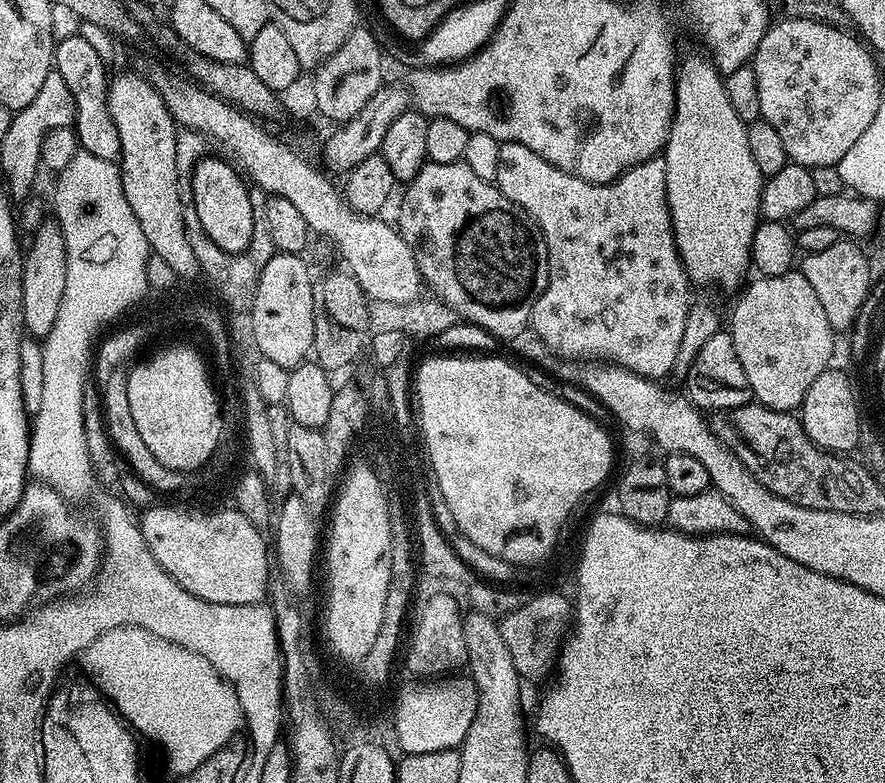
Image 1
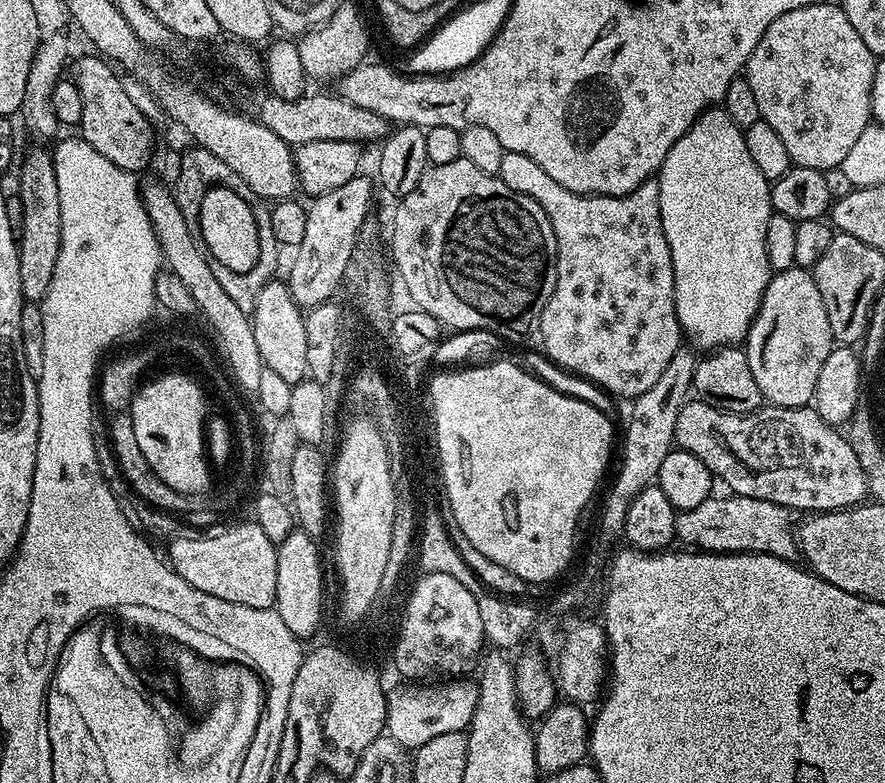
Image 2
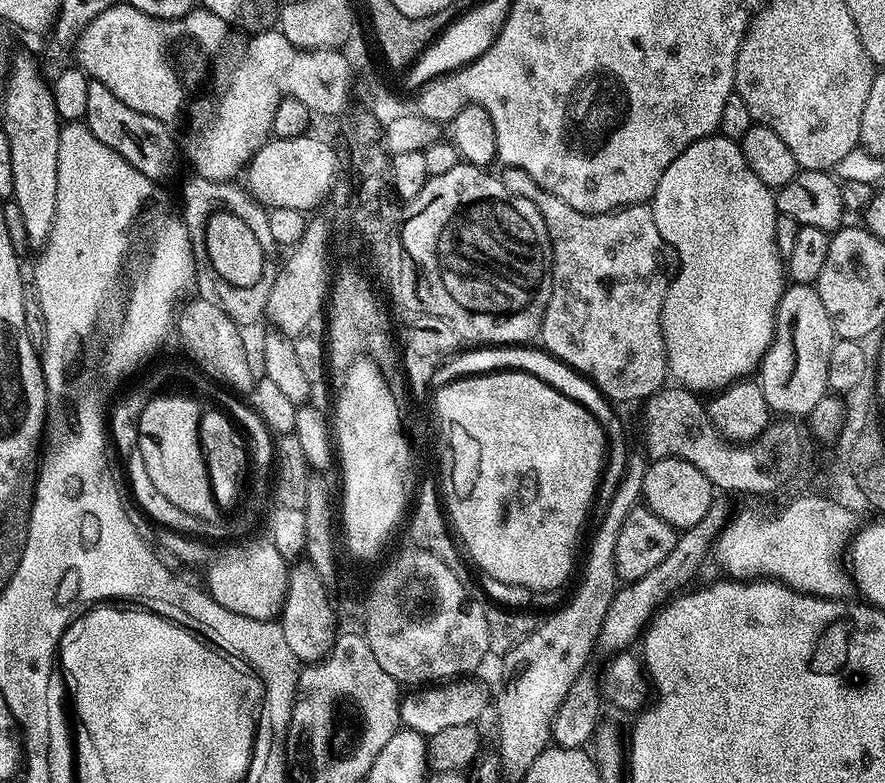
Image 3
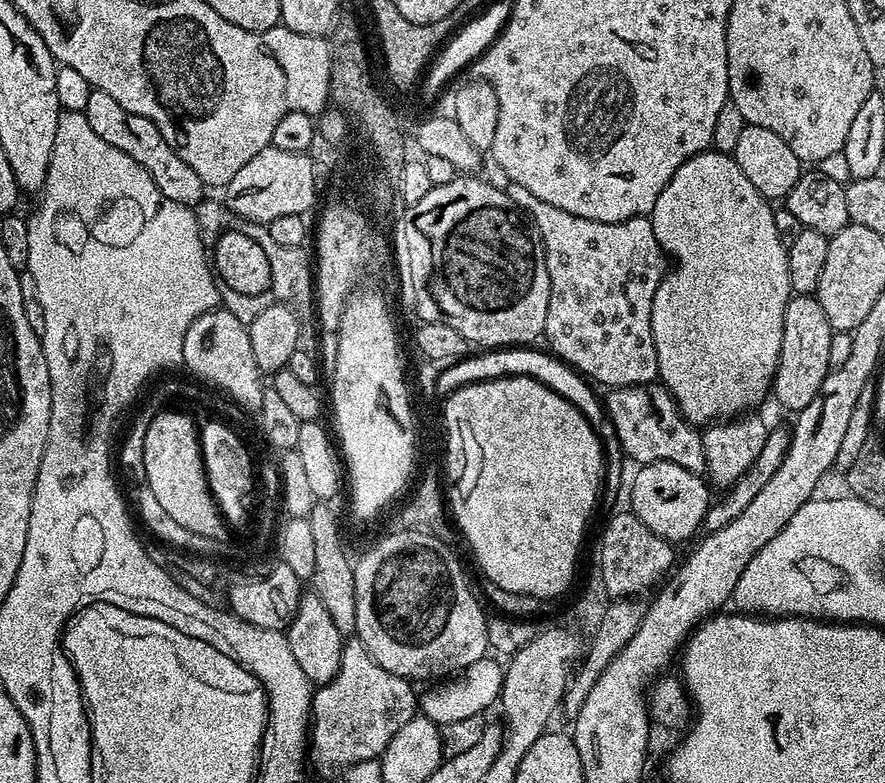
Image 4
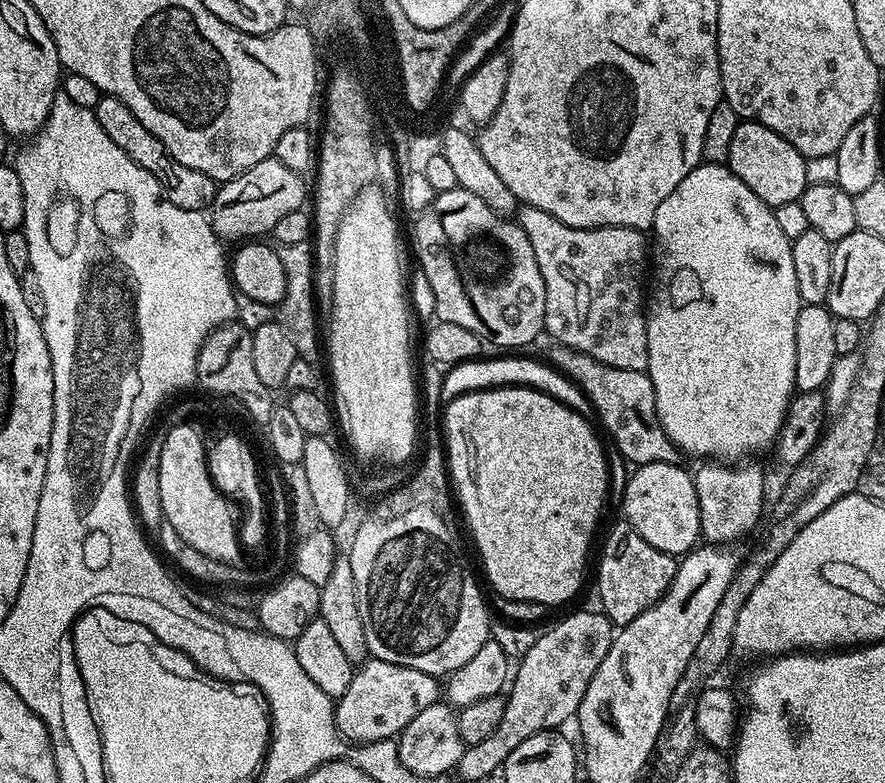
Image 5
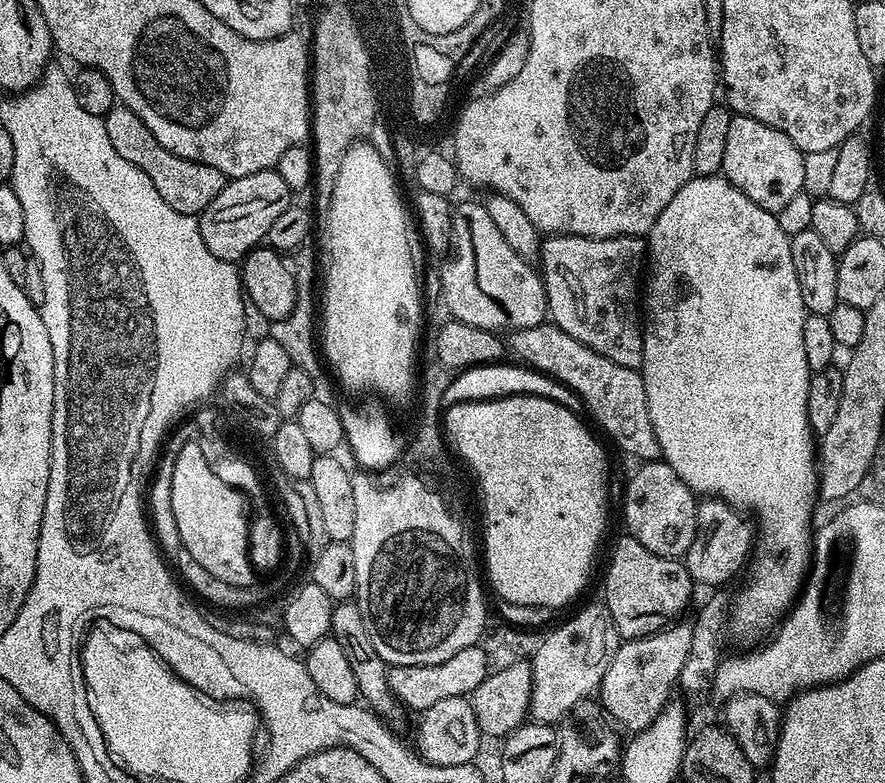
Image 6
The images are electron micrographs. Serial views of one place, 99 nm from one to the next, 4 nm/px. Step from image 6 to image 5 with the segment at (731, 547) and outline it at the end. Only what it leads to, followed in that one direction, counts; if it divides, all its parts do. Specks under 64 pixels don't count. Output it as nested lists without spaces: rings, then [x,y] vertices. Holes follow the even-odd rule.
[[[748,458],[745,459],[743,462],[704,462],[701,463],[704,465],[702,465],[700,469],[695,469],[692,481],[694,482],[694,486],[698,490],[698,510],[700,511],[700,535],[705,541],[707,541],[709,545],[731,545],[733,542],[736,542],[732,540],[738,539],[739,536],[746,535],[747,532],[750,531],[751,528],[759,522],[760,515],[762,515],[761,520],[762,517],[765,515],[766,504],[764,508],[764,468],[760,464],[755,464],[754,461],[755,459]]]

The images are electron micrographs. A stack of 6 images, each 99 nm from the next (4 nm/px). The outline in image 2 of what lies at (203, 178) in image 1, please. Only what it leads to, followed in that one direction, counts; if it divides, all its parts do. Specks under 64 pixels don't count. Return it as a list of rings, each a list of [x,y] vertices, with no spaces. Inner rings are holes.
[[[212,186],[205,191],[200,203],[198,236],[207,255],[212,260],[222,262],[226,270],[249,272],[258,262],[260,253],[258,226],[252,213],[253,205],[247,204],[234,189],[232,186]]]

